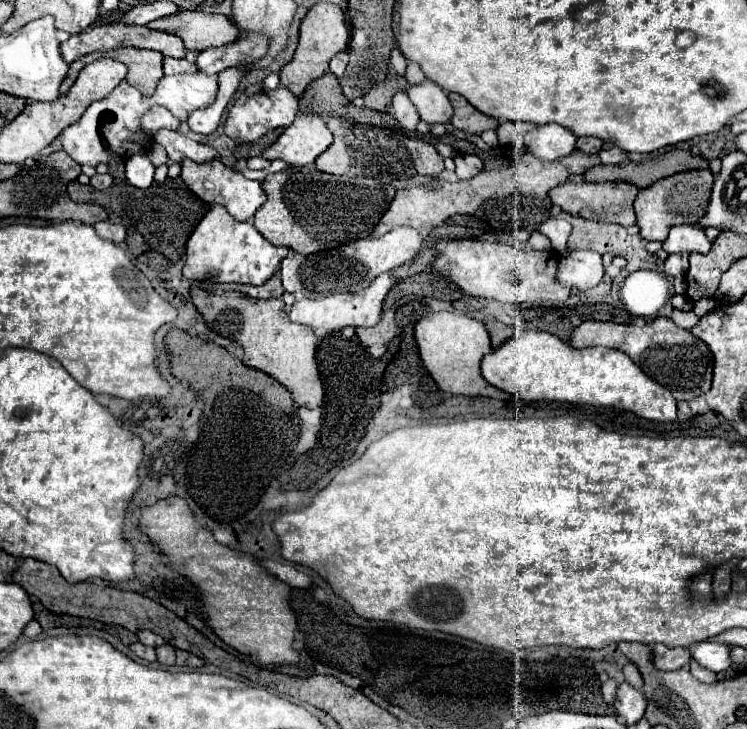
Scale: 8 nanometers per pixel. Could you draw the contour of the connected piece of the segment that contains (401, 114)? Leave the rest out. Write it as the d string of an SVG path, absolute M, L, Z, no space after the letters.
M397 93L393 97L393 117L399 121L401 127L405 127L407 131L415 131L417 123L419 123L419 113L413 107L413 103L409 101L407 93Z

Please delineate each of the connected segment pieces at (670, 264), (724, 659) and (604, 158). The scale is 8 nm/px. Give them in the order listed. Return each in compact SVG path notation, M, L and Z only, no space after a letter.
M675 253L669 255L665 261L665 273L669 277L683 277L689 269L689 253Z
M697 643L689 647L691 651L691 659L697 661L701 667L719 673L731 667L731 659L729 659L729 645L723 643Z
M599 151L599 159L601 159L601 163L617 165L617 163L627 161L627 155L625 153L613 153L613 151Z

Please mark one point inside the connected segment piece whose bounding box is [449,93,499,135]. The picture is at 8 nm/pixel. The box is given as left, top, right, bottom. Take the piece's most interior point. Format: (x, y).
(467, 118)

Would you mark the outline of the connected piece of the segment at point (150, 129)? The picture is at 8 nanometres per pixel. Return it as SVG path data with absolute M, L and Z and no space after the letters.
M155 105L143 115L141 119L141 129L147 133L147 135L155 135L159 129L173 129L177 131L181 125L181 121L177 121L177 117L173 117L171 112L165 107Z

